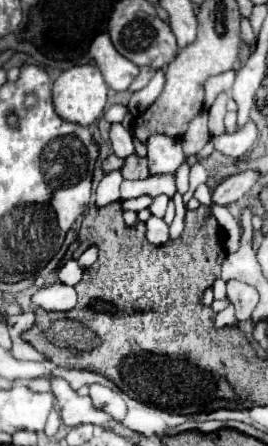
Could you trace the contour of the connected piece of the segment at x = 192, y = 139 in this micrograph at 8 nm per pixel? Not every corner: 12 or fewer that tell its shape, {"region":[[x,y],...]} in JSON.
{"region":[[207,110],[189,124],[181,138],[187,156],[195,156],[209,140]]}

